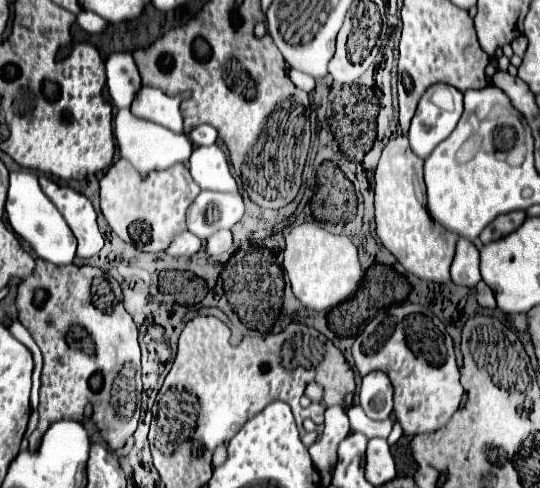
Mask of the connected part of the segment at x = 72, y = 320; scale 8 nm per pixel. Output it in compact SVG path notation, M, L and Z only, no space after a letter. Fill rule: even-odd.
M40 258L36 260L36 264L46 266L36 266L34 272L20 282L16 296L18 318L36 340L44 358L40 386L40 422L36 432L32 432L28 438L30 452L38 450L42 434L52 422L70 418L80 422L84 418L84 404L88 402L94 404L94 422L102 438L112 450L118 450L134 434L140 416L136 412L134 418L120 420L116 410L112 410L110 406L110 390L114 378L126 362L140 362L138 328L124 308L116 308L114 312L106 314L92 304L92 266L54 266L48 262L40 262ZM96 372L102 374L104 386L100 392L92 394L88 380Z

